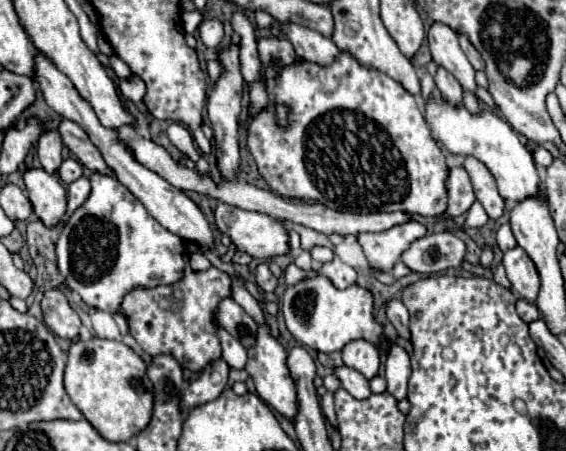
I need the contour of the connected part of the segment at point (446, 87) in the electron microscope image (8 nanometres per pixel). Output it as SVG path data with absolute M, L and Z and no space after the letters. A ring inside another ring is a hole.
M437 68L437 74L435 74L435 84L439 88L439 92L443 96L447 96L447 100L451 100L451 104L463 104L463 90L461 90L461 84L445 70L445 68Z

